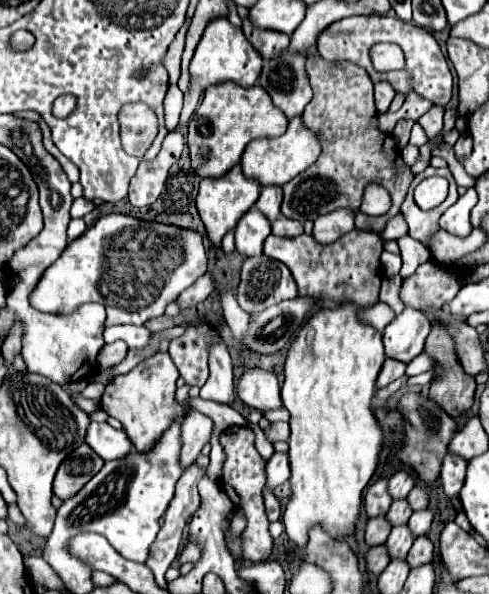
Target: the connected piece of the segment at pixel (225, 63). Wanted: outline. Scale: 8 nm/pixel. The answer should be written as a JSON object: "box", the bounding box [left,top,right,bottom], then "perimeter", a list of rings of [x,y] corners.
{"box":[179,16,263,126],"perimeter":[[[225,16],[209,20],[209,24],[207,24],[197,48],[195,48],[195,56],[191,60],[191,78],[193,78],[195,88],[191,88],[191,92],[185,94],[185,106],[183,106],[183,112],[181,112],[179,126],[187,126],[187,122],[191,120],[191,116],[197,108],[199,96],[207,86],[219,84],[219,82],[225,82],[225,80],[239,82],[241,86],[253,86],[257,82],[259,74],[261,74],[261,66],[263,66],[263,58],[251,46],[251,42],[245,38],[241,28],[233,26]]]}

